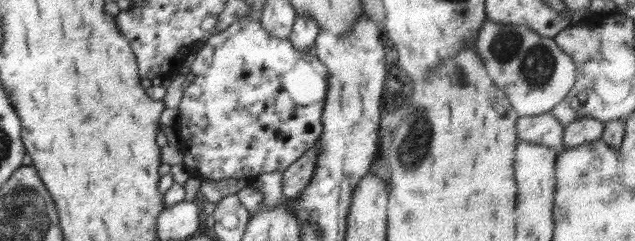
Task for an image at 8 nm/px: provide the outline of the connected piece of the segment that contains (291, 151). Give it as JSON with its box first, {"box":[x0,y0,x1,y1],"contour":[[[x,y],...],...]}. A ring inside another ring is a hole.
{"box":[176,17,328,181],"contour":[[[242,17],[210,36],[185,68],[195,78],[183,89],[176,130],[186,142],[192,176],[200,176],[204,181],[242,180],[274,170],[284,172],[319,140],[323,132],[321,118],[328,92],[328,69],[313,50],[300,51],[288,37],[270,35],[258,17]]]}

